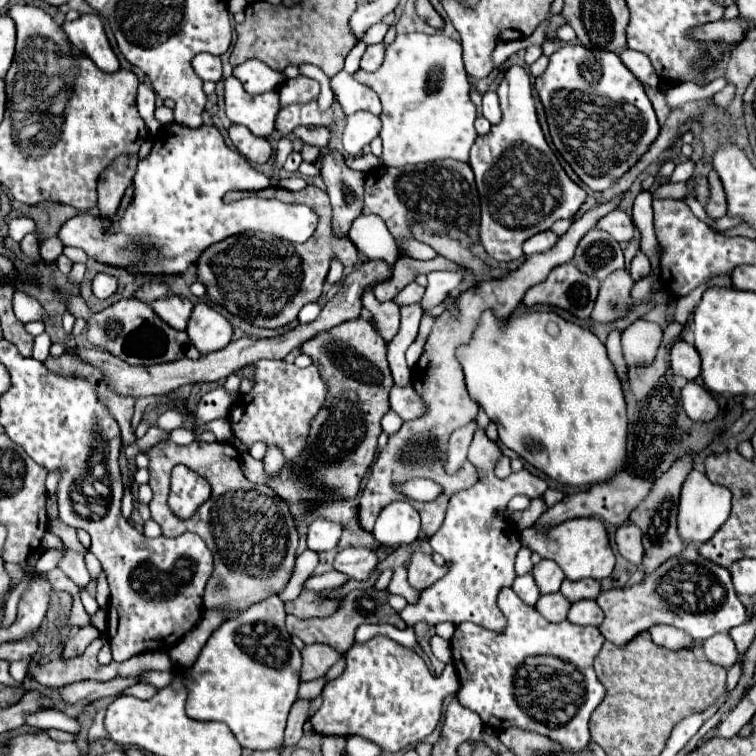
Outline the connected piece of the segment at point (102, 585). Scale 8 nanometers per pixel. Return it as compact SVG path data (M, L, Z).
M101 571L99 579L97 579L97 595L95 595L99 607L107 607L109 603L109 585L107 585L107 579L105 579L105 571Z

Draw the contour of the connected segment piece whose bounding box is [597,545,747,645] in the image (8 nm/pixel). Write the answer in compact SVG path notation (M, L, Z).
M687 545L677 557L667 559L637 585L601 591L597 603L605 613L599 631L615 645L625 645L635 635L661 623L689 633L695 641L705 641L715 633L729 631L747 621L747 611L733 589L731 573L699 555L697 545Z

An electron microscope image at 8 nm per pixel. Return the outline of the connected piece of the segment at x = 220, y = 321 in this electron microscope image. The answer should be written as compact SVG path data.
M197 303L193 307L193 313L191 313L191 319L187 325L187 333L189 333L189 339L193 341L193 345L203 355L207 355L207 353L223 349L231 341L233 327L213 307L209 307L207 303Z

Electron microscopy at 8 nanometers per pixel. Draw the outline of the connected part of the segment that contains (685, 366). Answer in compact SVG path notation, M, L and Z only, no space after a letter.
M679 339L673 343L671 347L671 371L673 375L681 375L685 377L687 381L695 381L701 373L701 359L699 359L699 353L697 349Z

